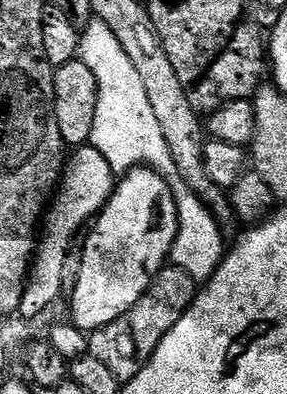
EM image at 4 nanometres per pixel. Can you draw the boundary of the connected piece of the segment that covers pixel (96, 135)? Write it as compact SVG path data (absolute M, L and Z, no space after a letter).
M91 18L85 24L78 53L82 63L92 69L92 77L96 77L98 86L96 121L92 121L89 146L95 147L103 155L115 176L125 176L135 167L149 167L169 181L178 206L178 236L170 250L169 262L184 269L184 273L188 273L195 283L206 284L226 256L228 243L222 240L223 228L209 207L185 181L178 178L172 153L168 153L164 132L160 130L160 121L156 121L156 113L152 113L152 101L148 101L148 93L140 82L140 73L136 73L132 61L128 61L128 53L124 53L120 41L116 41L108 25L104 25L100 19Z

